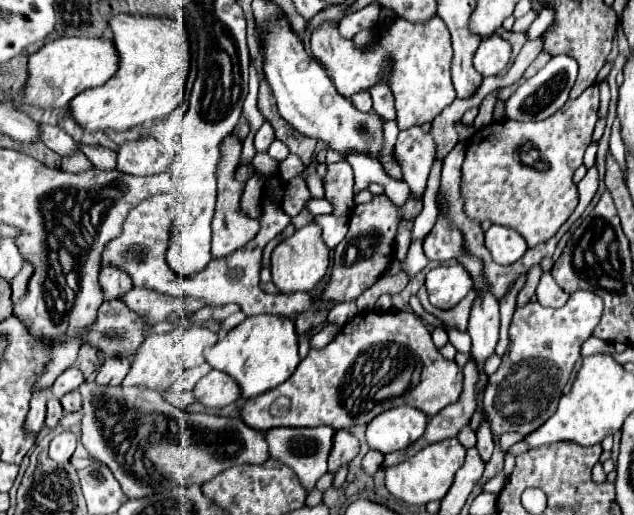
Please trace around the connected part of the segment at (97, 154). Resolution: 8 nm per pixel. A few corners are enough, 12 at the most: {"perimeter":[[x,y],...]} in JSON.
{"perimeter":[[78,144],[86,158],[104,170],[116,168],[116,152],[104,146]]}

